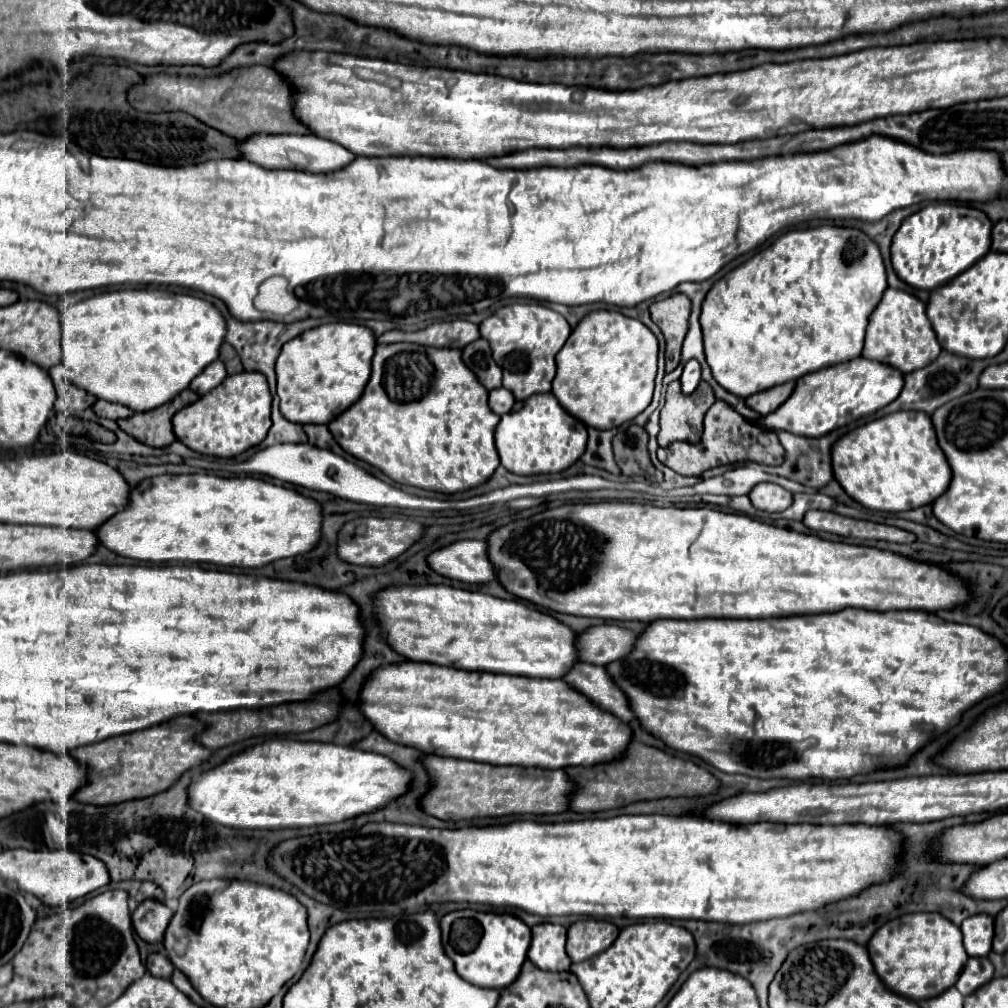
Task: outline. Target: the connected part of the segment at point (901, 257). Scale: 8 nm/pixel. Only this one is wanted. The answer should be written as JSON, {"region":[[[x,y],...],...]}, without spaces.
{"region":[[[929,204],[917,214],[903,220],[893,236],[891,260],[897,276],[913,288],[933,290],[957,274],[971,268],[989,252],[989,236],[993,222],[985,212],[955,204]]]}

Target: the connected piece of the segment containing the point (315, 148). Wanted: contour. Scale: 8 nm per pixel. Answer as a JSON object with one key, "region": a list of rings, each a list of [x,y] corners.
{"region":[[[285,134],[285,136],[251,136],[249,140],[239,144],[239,150],[249,162],[255,162],[263,168],[289,168],[289,170],[307,170],[307,172],[335,172],[337,168],[345,168],[345,164],[351,164],[355,154],[351,154],[347,148],[339,146],[337,142],[319,138],[315,134],[311,136],[297,136],[297,134]]]}

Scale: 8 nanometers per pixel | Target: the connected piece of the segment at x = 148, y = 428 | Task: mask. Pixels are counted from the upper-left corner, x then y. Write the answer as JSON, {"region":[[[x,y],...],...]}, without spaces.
{"region":[[[187,388],[177,398],[173,398],[169,404],[143,412],[143,414],[133,414],[131,418],[119,420],[117,424],[123,432],[137,438],[139,442],[143,442],[147,446],[163,448],[163,446],[169,446],[171,442],[175,442],[175,434],[173,434],[173,426],[171,426],[171,418],[175,416],[175,412],[179,412],[187,404],[193,404],[197,398],[199,396]]]}

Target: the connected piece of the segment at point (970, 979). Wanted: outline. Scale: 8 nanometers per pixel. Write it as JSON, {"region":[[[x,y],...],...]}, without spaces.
{"region":[[[969,958],[955,986],[963,996],[969,996],[977,988],[987,984],[991,978],[993,978],[993,964],[989,962],[989,958]]]}

